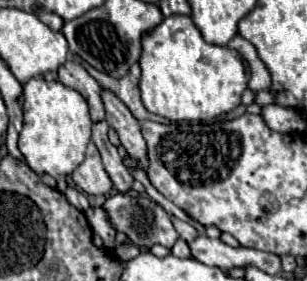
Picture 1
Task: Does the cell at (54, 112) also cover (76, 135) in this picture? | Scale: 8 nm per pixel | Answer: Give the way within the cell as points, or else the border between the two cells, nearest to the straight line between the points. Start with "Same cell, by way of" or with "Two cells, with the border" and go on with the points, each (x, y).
Same cell, by way of (66, 122)

